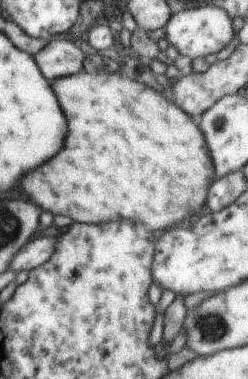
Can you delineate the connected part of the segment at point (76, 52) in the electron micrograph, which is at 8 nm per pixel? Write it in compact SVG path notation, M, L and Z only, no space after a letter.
M54 40L36 54L40 70L50 81L76 75L83 71L84 53L76 42Z

